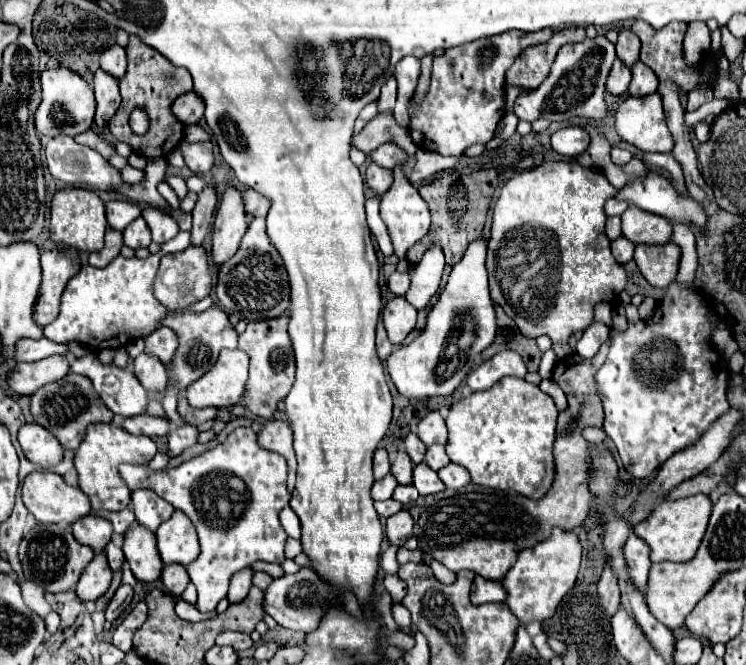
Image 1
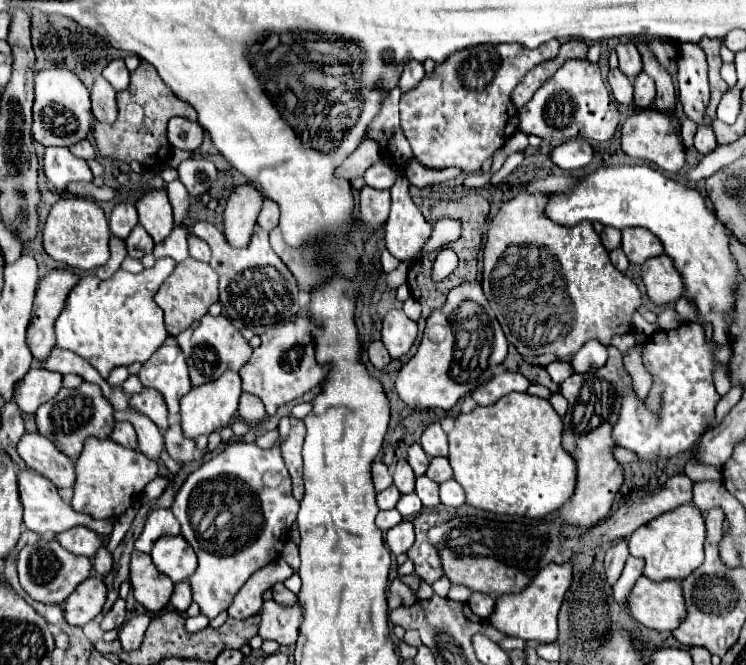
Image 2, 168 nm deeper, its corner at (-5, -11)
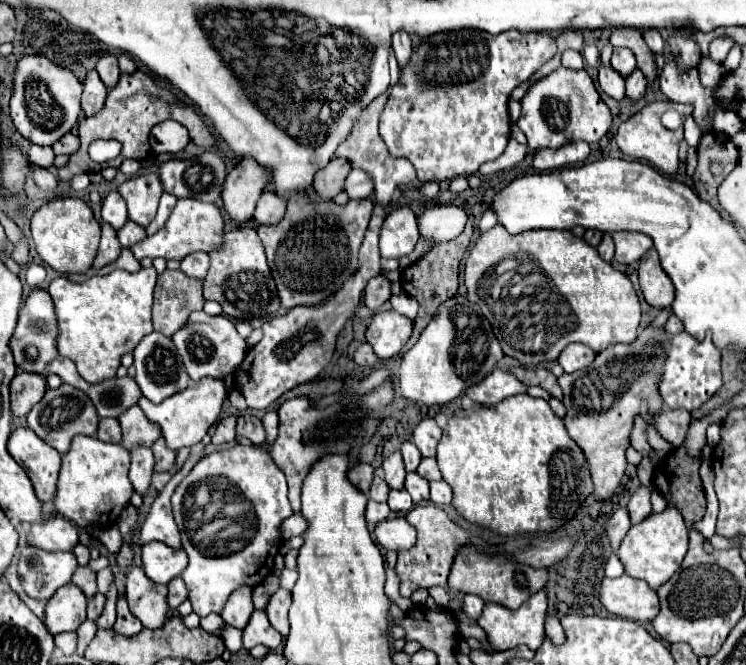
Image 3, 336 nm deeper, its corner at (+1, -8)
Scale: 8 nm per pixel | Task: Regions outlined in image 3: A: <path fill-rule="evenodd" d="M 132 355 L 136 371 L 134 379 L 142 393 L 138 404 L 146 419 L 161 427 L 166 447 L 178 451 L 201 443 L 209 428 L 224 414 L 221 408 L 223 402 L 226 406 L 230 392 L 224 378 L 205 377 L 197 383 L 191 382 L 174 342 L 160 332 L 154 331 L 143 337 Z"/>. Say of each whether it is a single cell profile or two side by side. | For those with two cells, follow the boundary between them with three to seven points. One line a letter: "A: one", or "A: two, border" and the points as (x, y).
A: two, border (191, 382), (186, 387), (165, 397), (158, 403), (154, 403), (142, 395)

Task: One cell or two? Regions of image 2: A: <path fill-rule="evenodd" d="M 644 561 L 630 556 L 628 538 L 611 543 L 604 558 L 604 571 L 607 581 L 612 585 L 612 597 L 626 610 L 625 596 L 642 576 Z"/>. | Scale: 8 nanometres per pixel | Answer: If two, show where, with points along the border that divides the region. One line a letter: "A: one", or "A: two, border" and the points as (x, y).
A: two, border (629, 555), (622, 570), (613, 585)

